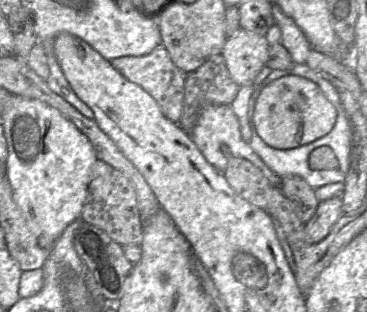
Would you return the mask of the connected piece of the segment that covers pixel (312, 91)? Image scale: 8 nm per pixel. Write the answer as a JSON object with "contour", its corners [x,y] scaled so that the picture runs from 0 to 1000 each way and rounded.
{"contour":[[[785,240],[711,288],[689,385],[703,433],[728,465],[760,481],[787,481],[891,433],[907,413],[916,378],[918,349],[861,266],[828,247]]]}

